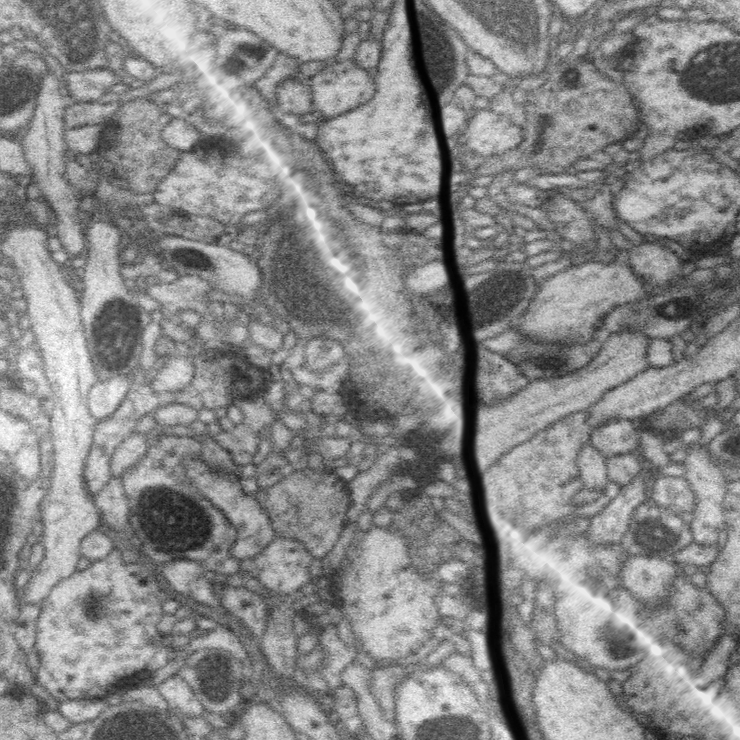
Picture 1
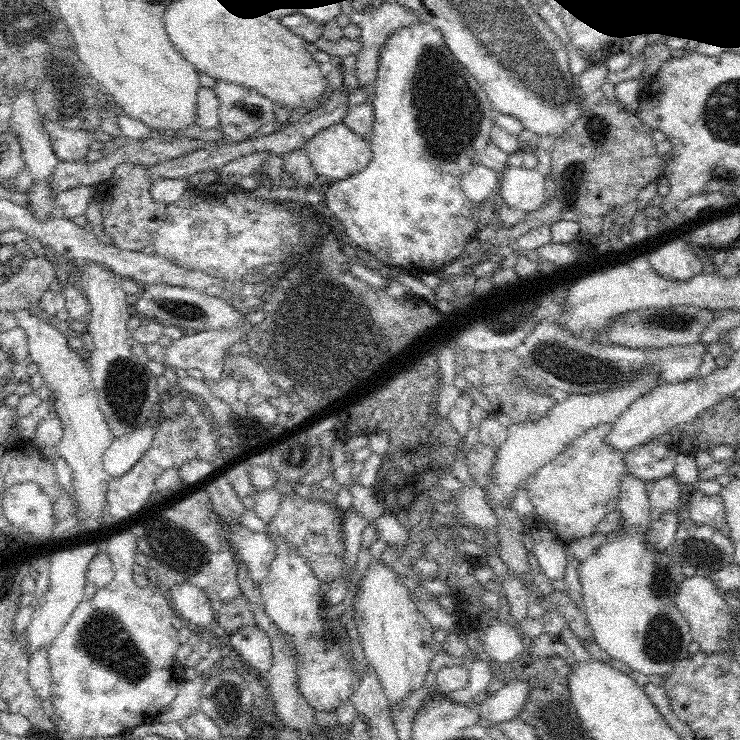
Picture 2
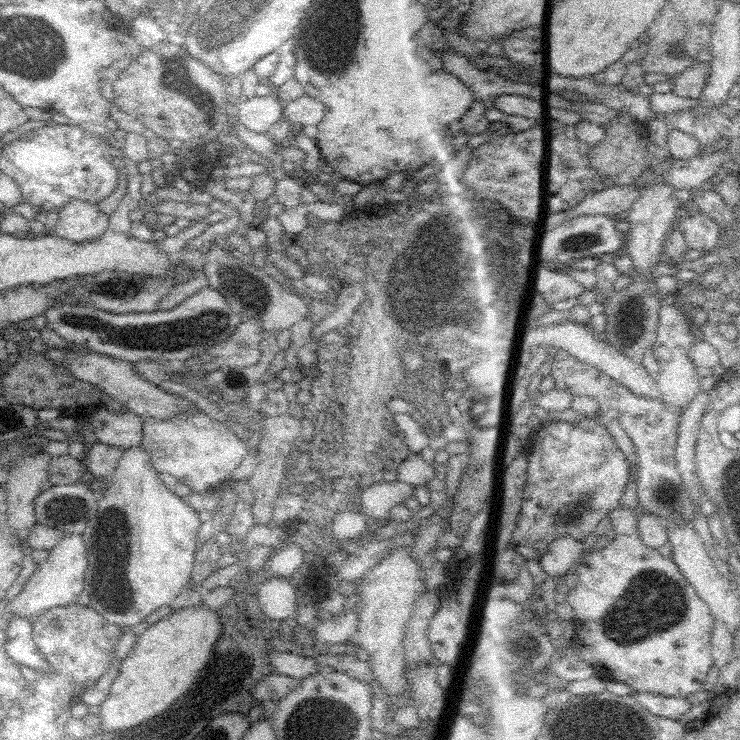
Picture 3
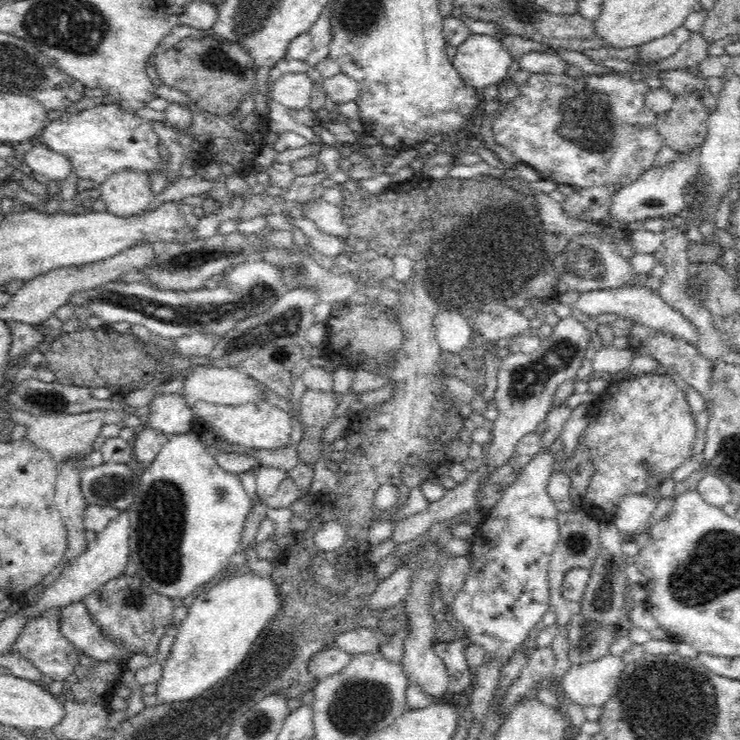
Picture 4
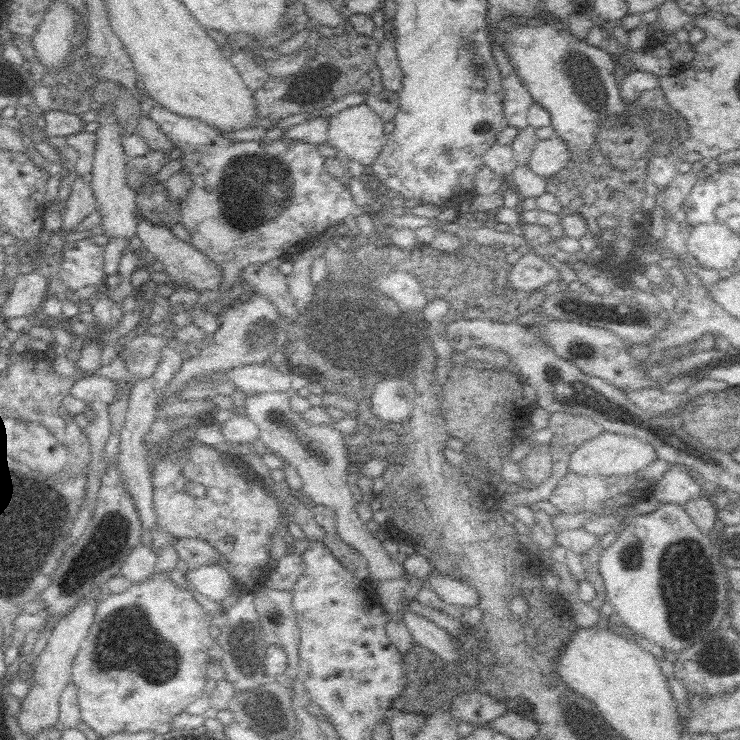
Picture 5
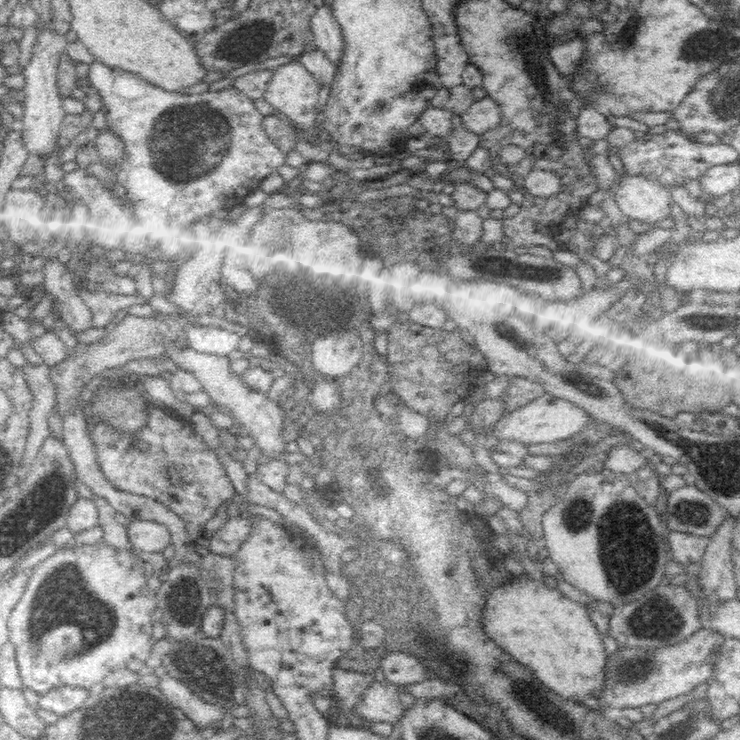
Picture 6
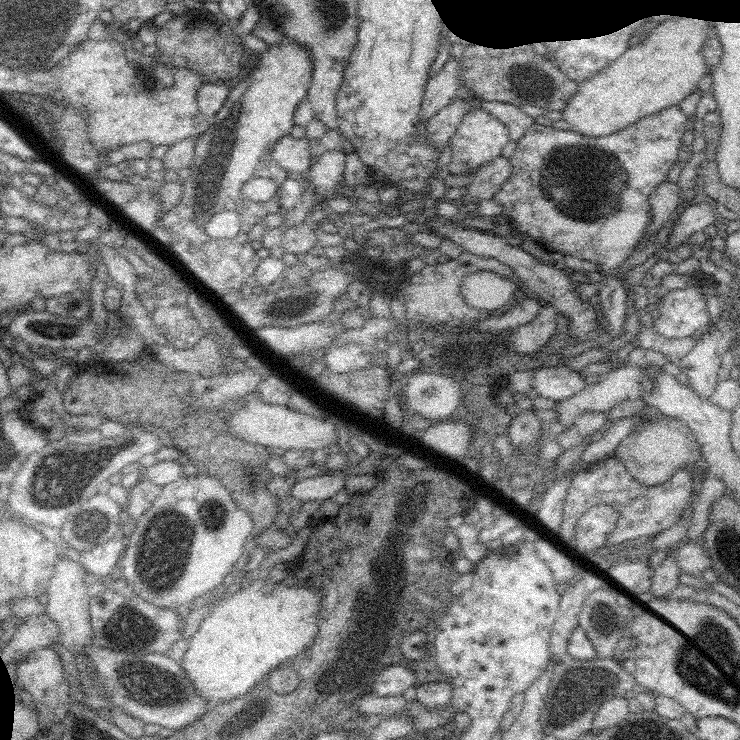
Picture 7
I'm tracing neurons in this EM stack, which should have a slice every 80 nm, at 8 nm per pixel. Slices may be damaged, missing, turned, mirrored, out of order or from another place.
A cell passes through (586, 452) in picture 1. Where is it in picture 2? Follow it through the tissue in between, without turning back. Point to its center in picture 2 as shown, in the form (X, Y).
(630, 594)

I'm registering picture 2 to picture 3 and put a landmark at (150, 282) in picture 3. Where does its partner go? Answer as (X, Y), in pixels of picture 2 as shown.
(606, 311)

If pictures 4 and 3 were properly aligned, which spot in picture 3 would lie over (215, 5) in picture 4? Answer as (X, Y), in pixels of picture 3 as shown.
(177, 28)

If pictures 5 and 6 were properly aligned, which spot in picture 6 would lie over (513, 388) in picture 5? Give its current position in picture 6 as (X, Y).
(460, 350)

